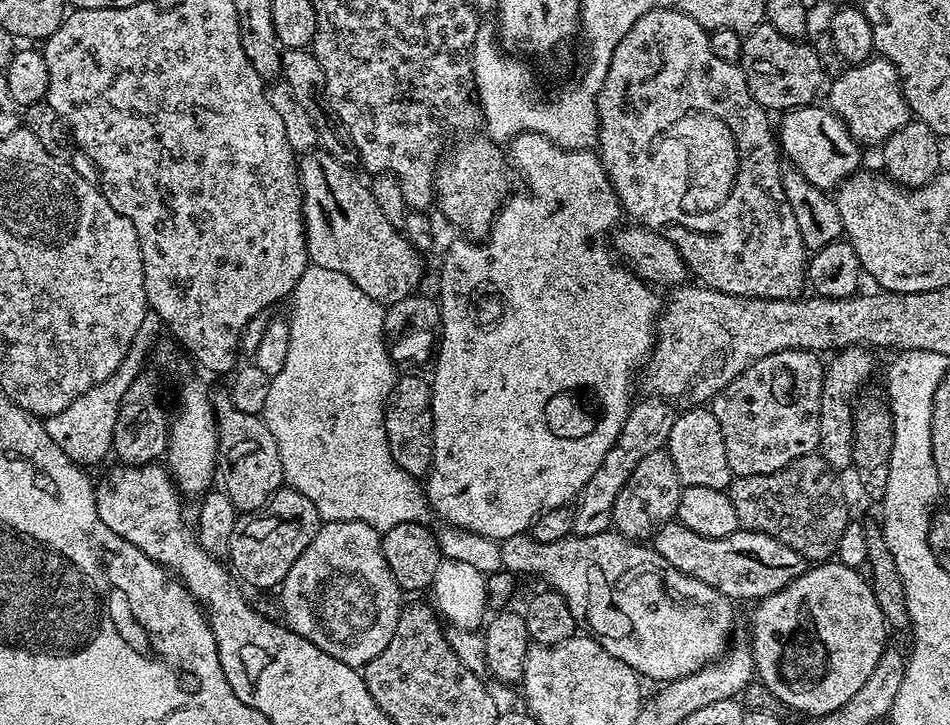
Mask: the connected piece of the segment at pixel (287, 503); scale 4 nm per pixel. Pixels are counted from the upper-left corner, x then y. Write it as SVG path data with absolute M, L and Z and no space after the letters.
M281 487L257 512L249 512L237 519L234 534L230 534L227 555L227 559L232 560L231 571L252 588L275 589L284 583L286 574L290 574L290 566L298 562L302 550L310 546L321 523L310 498L293 488Z

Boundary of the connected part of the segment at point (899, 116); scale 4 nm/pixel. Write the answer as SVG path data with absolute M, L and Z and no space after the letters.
M879 54L863 60L861 64L845 67L827 85L826 96L827 92L827 107L848 127L856 143L861 146L883 145L894 130L902 130L902 126L909 122L910 109L900 85L898 70Z

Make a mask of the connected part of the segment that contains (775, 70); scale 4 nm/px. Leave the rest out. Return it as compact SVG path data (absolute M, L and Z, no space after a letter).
M767 22L744 36L739 65L752 97L772 114L809 107L819 92L821 95L826 84L822 62L818 62L815 47L804 40L791 40L778 34L778 30L774 30L774 26Z

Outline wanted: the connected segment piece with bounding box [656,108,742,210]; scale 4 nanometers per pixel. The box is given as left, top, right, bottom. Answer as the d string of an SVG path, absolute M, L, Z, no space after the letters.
M680 108L680 114L662 126L656 134L676 136L674 140L686 142L686 148L690 152L690 168L692 168L692 192L686 196L686 210L704 210L716 206L724 194L728 192L728 186L738 186L740 170L742 170L742 148L738 142L738 136L734 128L722 118L720 114L710 114L710 110L694 110L694 108Z

